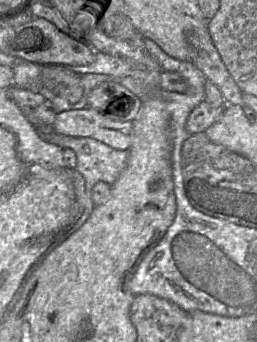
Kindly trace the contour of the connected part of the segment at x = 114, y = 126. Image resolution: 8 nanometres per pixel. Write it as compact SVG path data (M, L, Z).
M90 107L58 113L51 127L59 134L90 137L117 150L128 151L132 144L132 122L112 120Z

